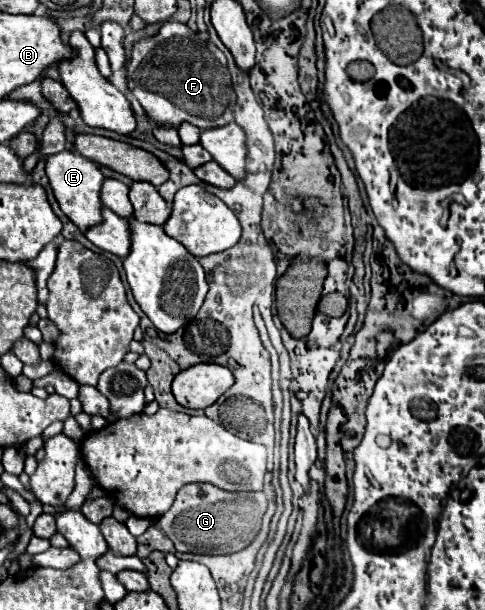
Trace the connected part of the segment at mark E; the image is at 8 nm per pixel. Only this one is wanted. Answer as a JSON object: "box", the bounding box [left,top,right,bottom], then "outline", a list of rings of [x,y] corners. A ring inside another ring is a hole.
{"box":[46,150,104,232],"outline":[[[62,150],[58,154],[50,154],[46,156],[46,176],[50,180],[50,186],[54,190],[54,196],[62,208],[62,212],[84,232],[86,228],[94,226],[96,222],[102,222],[100,218],[100,186],[104,182],[102,172],[98,170],[98,166],[94,162],[90,162],[88,158],[70,152],[70,150]]]}

